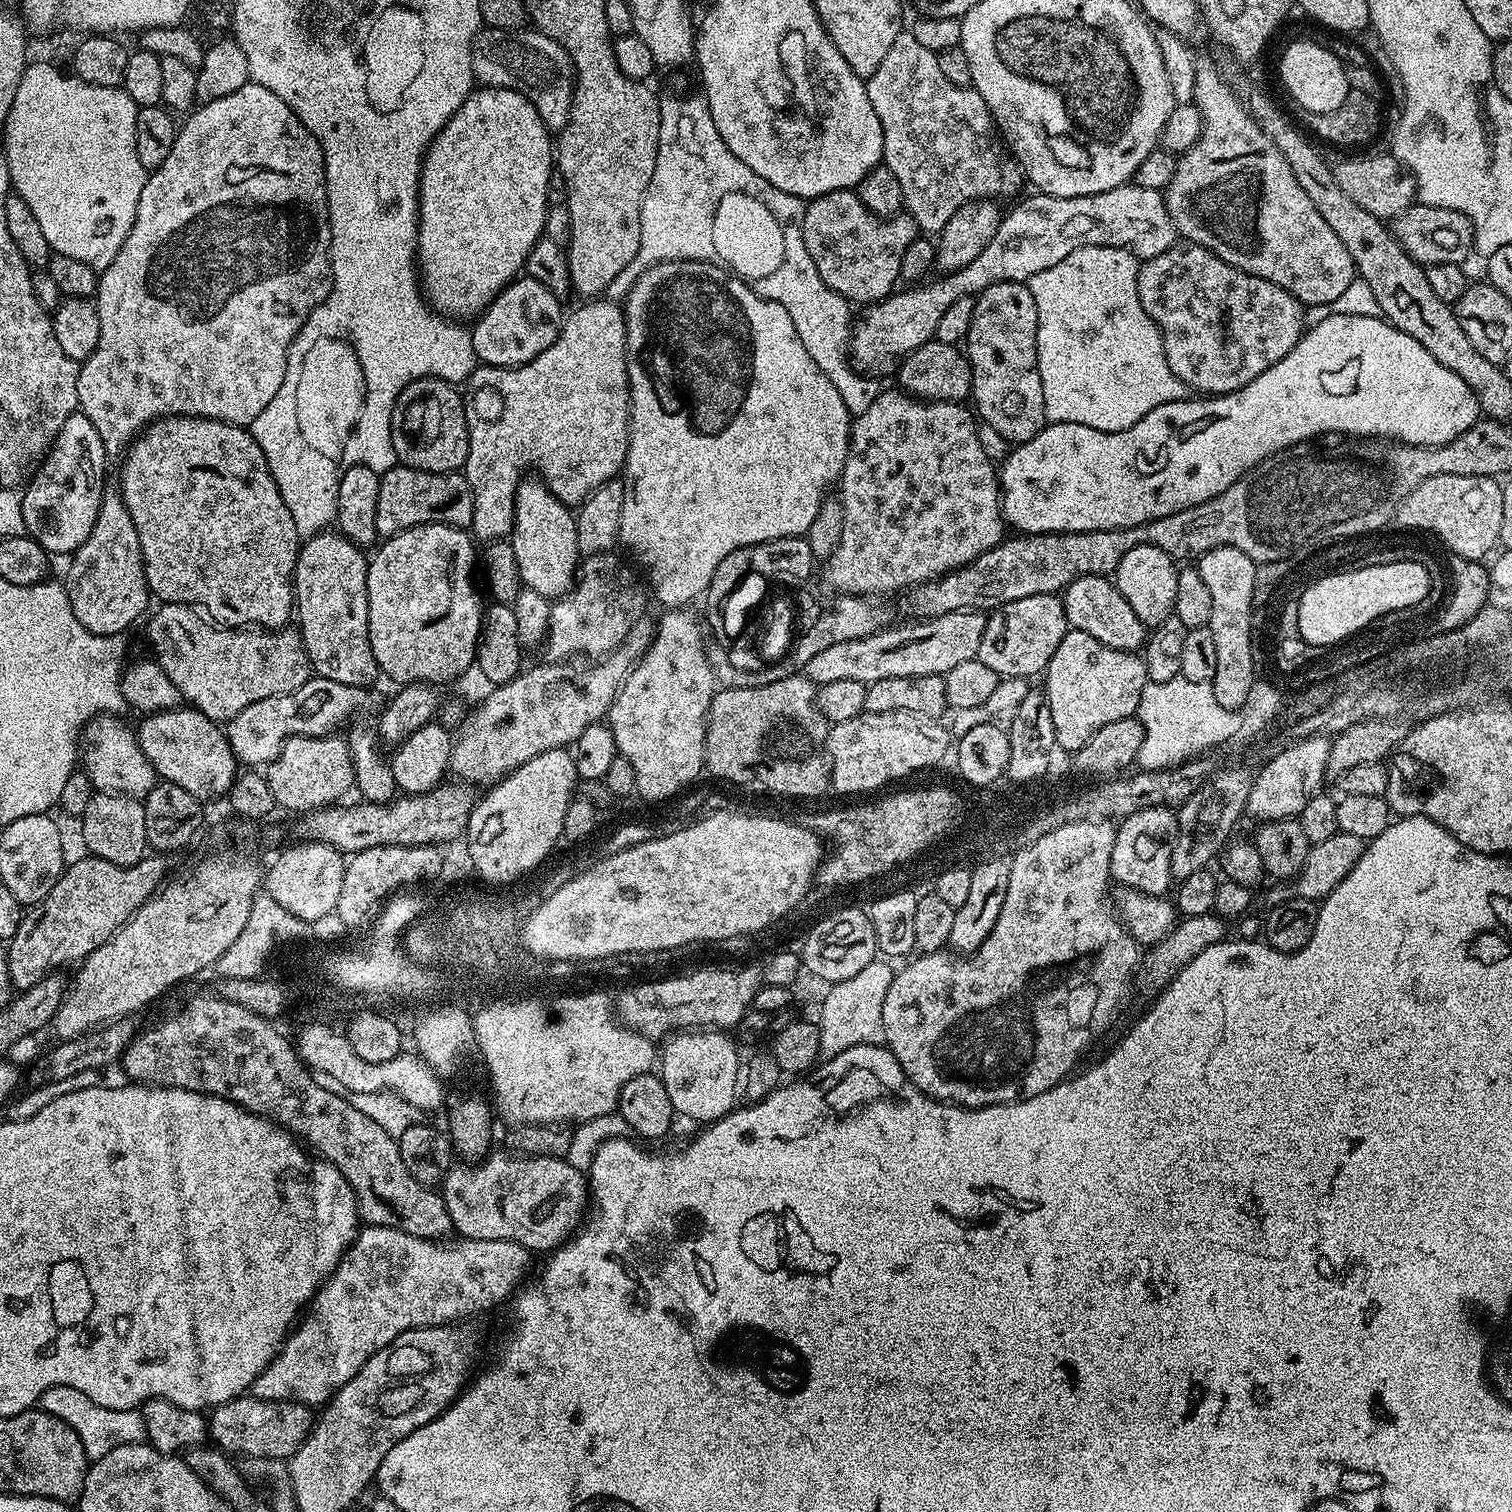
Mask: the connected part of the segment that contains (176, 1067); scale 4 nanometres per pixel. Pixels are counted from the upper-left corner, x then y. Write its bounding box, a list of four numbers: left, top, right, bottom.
[122,992,453,1241]

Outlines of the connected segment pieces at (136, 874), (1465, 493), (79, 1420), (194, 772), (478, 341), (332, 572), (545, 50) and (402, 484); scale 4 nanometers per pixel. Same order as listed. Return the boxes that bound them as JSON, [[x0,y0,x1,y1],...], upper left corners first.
[[7,854,165,990],[1394,474,1503,561],[39,1386,145,1461],[135,706,238,802],[471,274,562,368],[294,530,382,689],[472,27,574,130],[378,466,474,538]]

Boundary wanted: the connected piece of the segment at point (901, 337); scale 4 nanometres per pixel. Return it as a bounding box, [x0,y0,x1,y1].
[850,182,1178,378]

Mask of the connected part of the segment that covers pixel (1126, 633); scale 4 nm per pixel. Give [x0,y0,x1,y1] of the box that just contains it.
[1062,576,1146,652]

